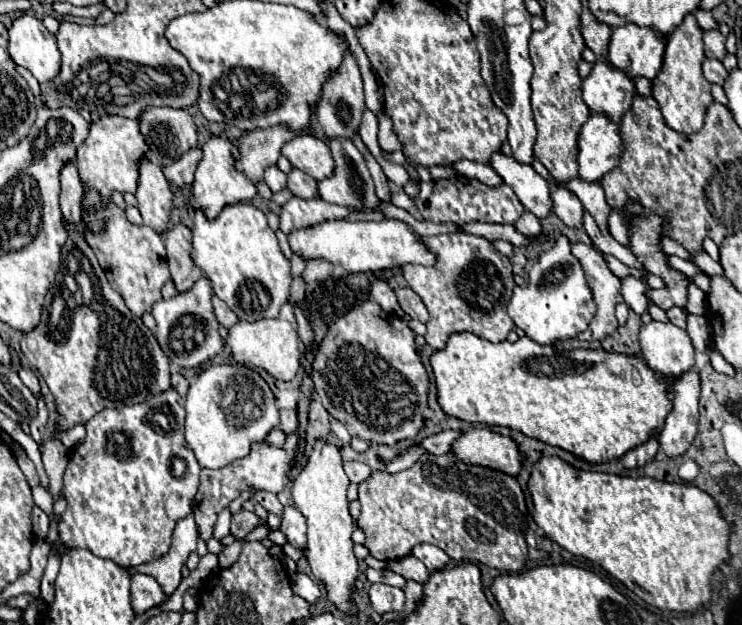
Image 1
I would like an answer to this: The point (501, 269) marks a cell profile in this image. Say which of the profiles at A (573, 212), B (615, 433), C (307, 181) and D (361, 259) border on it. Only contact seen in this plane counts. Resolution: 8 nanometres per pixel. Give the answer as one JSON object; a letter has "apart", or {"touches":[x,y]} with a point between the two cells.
{"A":"apart","B":{"touches":[471,333]},"C":"apart","D":{"touches":[421,264]}}

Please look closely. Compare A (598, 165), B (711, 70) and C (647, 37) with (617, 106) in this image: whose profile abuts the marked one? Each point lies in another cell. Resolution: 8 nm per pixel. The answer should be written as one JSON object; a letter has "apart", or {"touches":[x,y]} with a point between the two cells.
{"A":{"touches":[606,114]},"B":"apart","C":{"touches":[620,68]}}

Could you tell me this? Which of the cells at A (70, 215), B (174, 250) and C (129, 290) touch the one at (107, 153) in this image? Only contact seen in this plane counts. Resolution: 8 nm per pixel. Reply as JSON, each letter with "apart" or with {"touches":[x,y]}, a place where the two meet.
{"A":{"touches":[78,172]},"B":"apart","C":{"touches":[96,190]}}

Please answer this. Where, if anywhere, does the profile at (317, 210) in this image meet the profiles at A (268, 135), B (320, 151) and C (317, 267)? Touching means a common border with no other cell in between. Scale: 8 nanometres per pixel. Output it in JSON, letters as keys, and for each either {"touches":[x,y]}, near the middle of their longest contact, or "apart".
{"A":"apart","B":"apart","C":"apart"}

